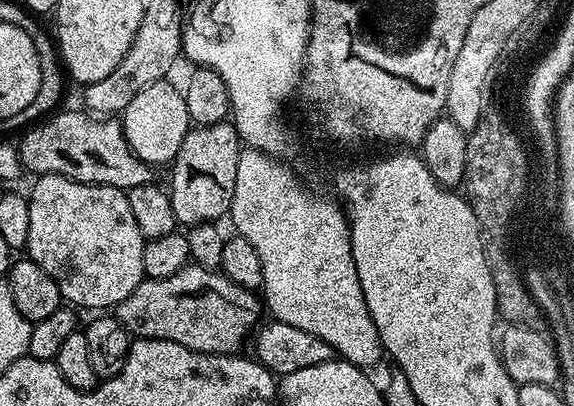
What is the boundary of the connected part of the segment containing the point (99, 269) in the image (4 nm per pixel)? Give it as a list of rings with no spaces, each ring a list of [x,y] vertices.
[[[40,176],[34,182],[27,196],[29,238],[25,252],[29,259],[57,282],[64,301],[76,309],[111,310],[125,302],[145,279],[145,241],[137,230],[133,210],[129,210],[126,191],[82,184],[64,176]]]

